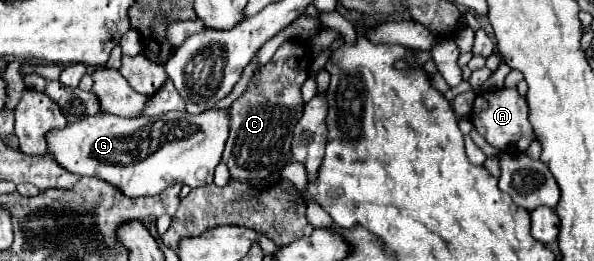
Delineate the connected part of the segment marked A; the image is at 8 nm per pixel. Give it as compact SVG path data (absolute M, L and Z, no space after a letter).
M517 89L481 91L473 103L471 121L473 121L475 129L487 139L487 143L501 151L509 151L509 147L519 151L523 141L525 141L525 151L527 151L531 141L535 141L535 137L537 137L531 123L527 123L527 101L525 101L525 97L521 97L517 93Z

